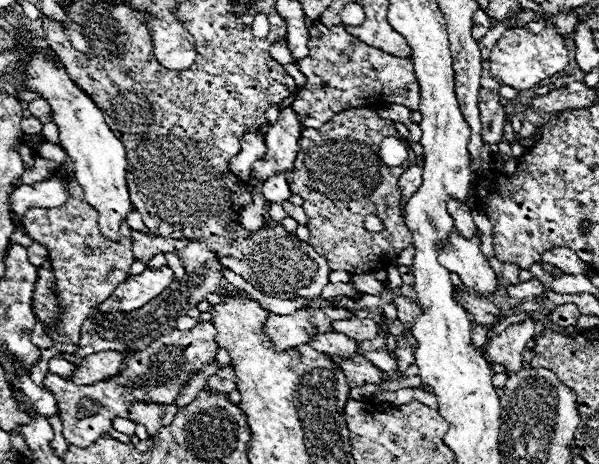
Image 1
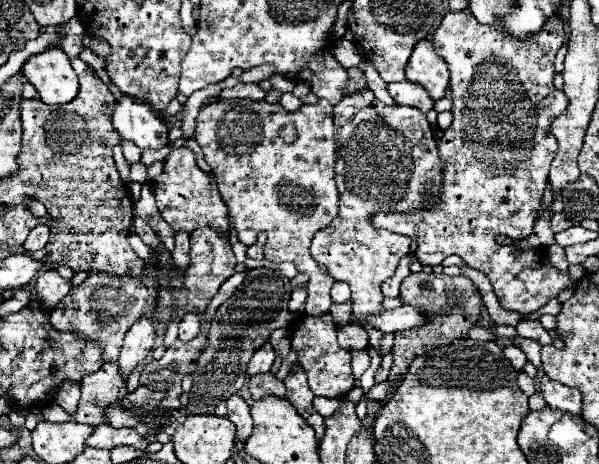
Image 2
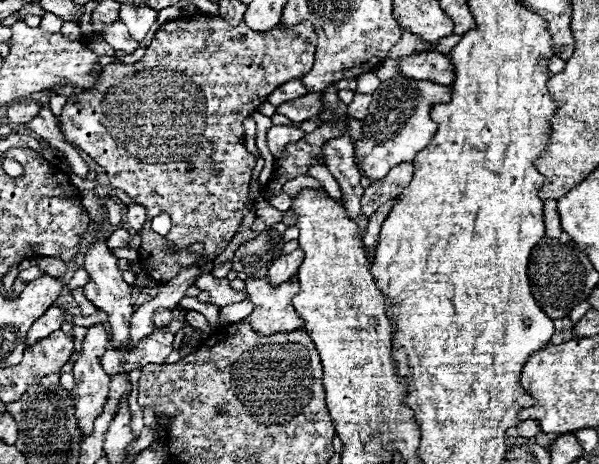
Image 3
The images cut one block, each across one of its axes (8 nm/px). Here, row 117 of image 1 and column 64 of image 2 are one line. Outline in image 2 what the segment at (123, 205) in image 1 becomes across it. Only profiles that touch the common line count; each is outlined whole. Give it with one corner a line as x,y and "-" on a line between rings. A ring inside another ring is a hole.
62,48
30,56
22,66
22,74
46,104
66,104
78,94
78,76

